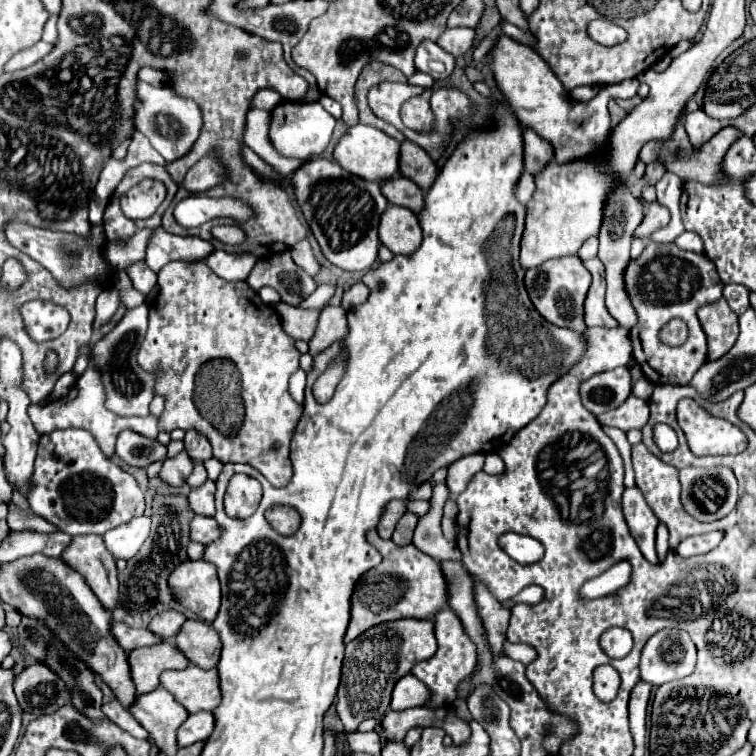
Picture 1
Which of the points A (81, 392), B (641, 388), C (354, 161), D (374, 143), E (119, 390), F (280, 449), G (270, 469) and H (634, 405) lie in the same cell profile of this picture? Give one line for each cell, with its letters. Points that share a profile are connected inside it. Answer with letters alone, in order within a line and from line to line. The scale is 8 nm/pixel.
A
B
C D
E
F G
H

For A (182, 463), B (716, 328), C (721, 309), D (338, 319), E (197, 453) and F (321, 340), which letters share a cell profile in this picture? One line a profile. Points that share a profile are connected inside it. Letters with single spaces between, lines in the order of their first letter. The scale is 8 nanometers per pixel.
A
B C
D F
E

